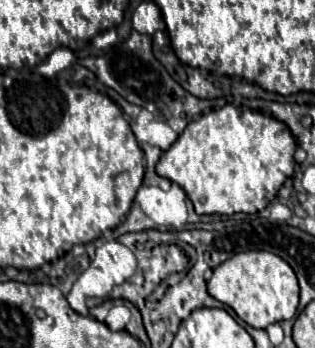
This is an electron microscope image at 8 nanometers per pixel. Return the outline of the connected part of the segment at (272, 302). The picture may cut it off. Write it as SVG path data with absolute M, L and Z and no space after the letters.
M265 250L241 252L241 254L235 254L233 258L221 262L213 270L213 278L207 282L207 290L215 300L229 306L245 324L249 324L253 328L267 328L269 324L291 320L297 312L297 306L299 306L299 284L297 284L295 272L291 270L291 266L283 258L279 258L271 252L265 252Z

